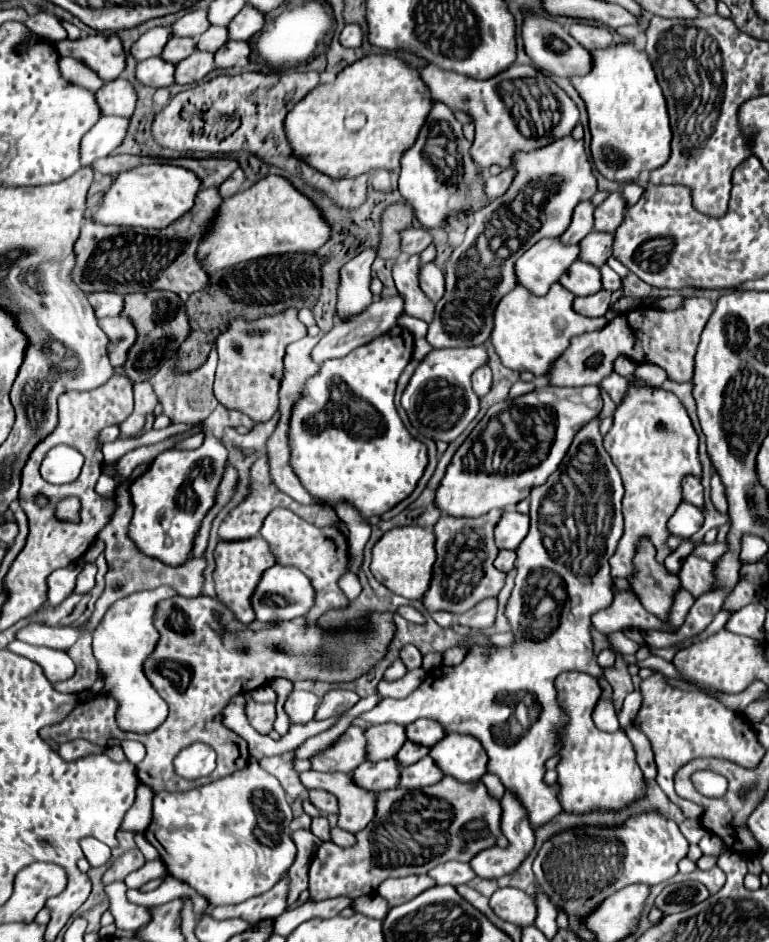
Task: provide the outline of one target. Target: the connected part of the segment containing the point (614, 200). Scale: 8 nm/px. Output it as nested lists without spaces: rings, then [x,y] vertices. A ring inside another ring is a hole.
[[[612,192],[598,208],[596,208],[596,224],[594,230],[598,232],[616,232],[616,228],[622,224],[626,212],[626,200],[620,192]]]

